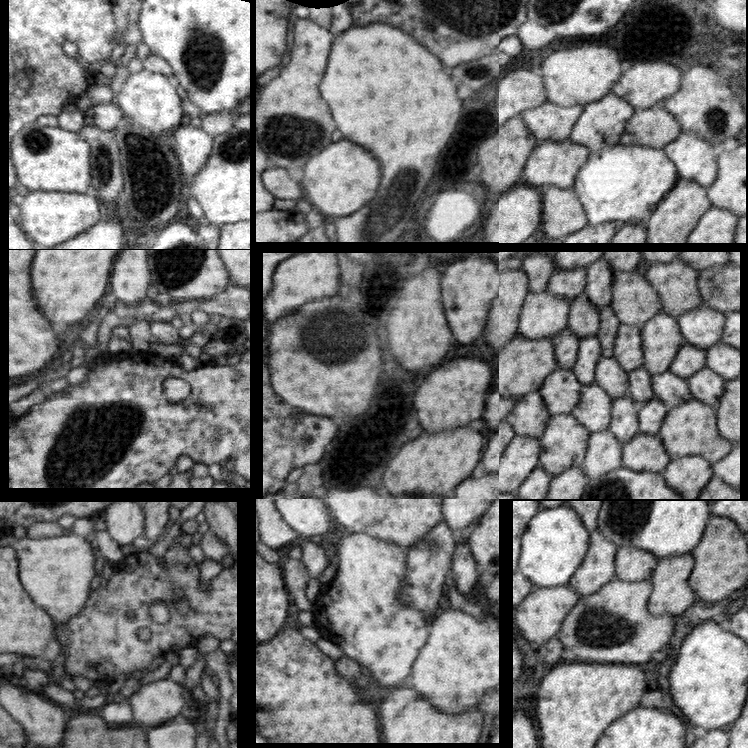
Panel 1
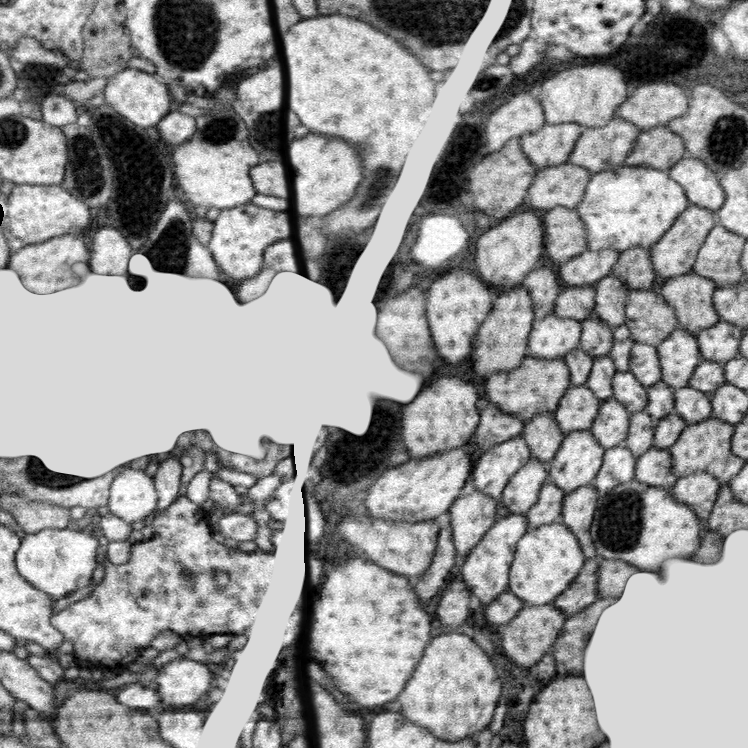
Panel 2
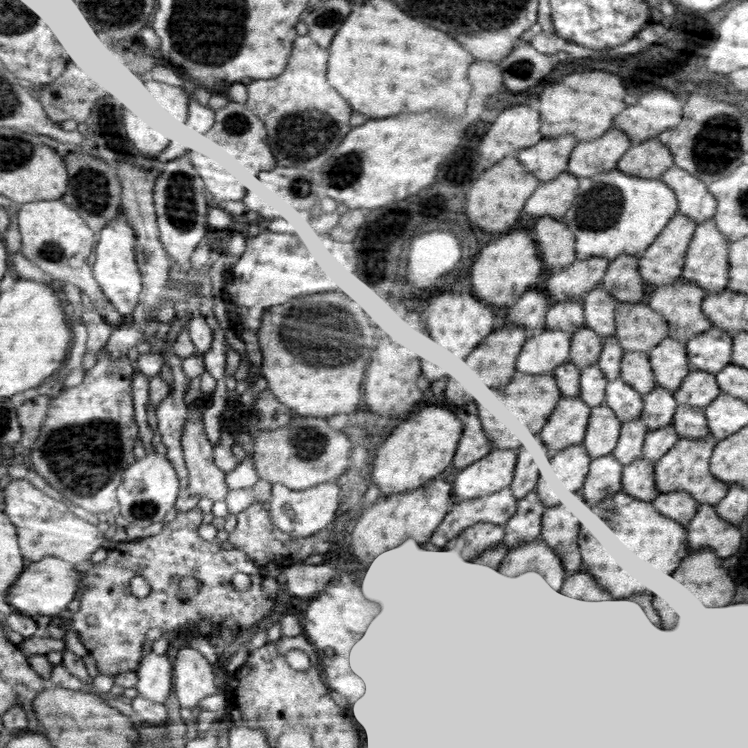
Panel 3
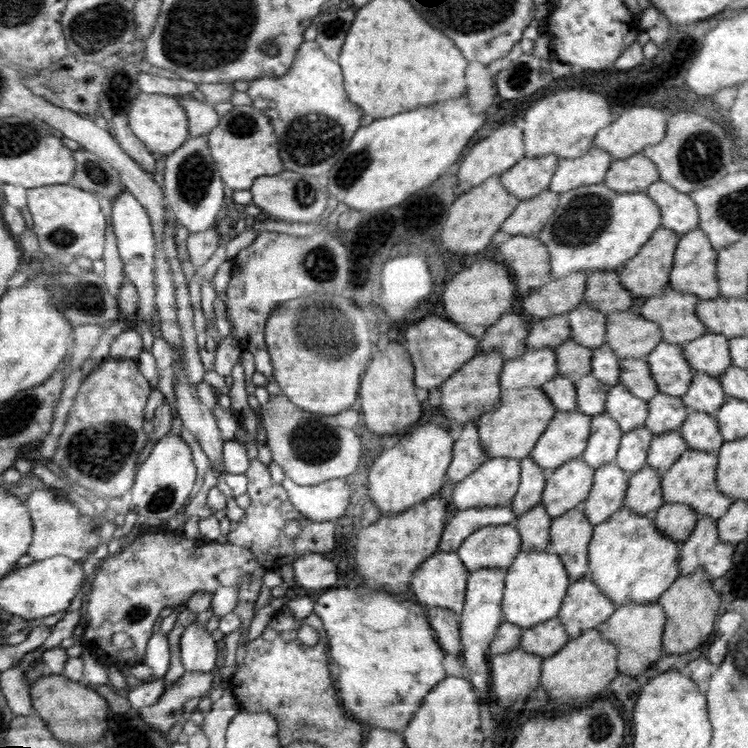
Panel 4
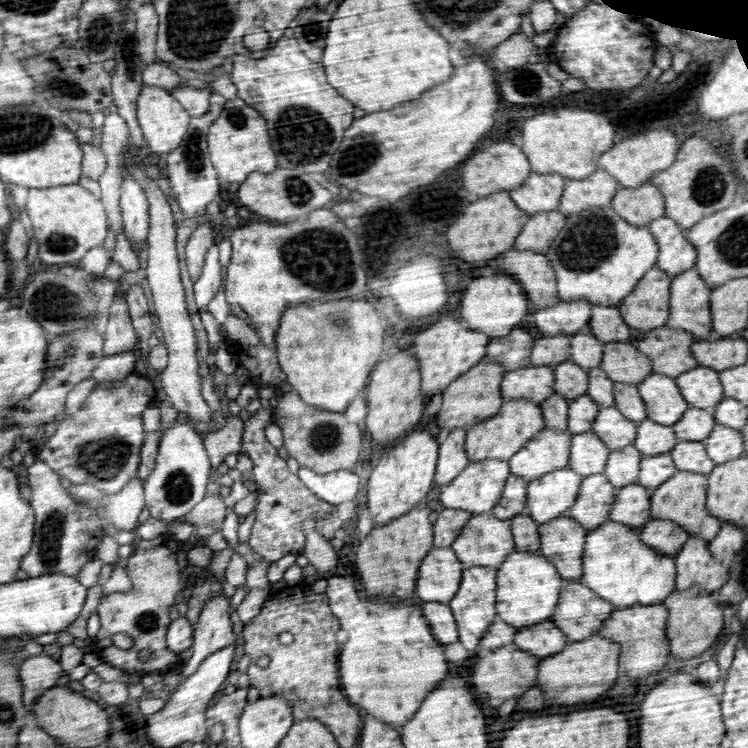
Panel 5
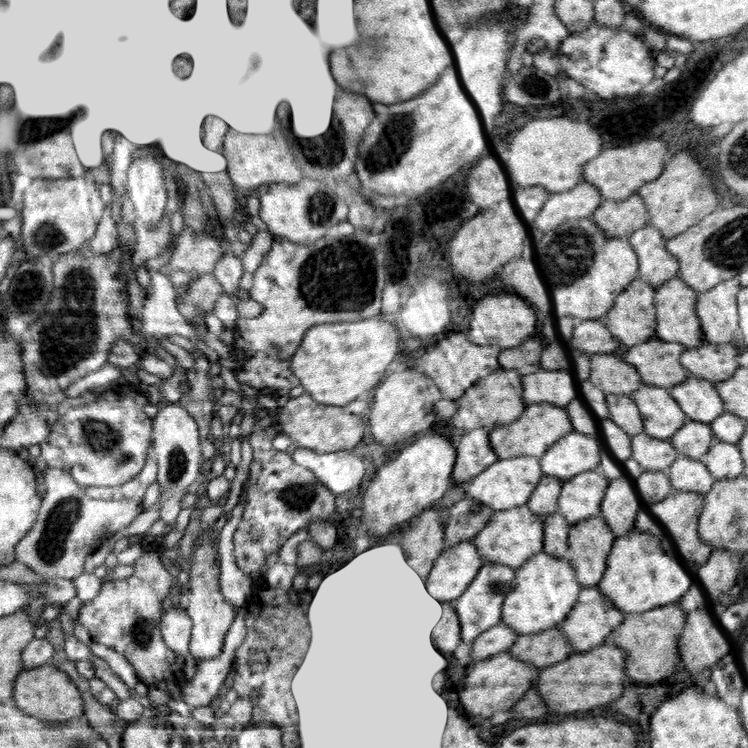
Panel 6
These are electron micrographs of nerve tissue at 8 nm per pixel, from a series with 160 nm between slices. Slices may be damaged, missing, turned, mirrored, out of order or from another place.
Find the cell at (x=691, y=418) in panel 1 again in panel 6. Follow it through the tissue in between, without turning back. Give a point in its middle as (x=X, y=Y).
(x=674, y=522)

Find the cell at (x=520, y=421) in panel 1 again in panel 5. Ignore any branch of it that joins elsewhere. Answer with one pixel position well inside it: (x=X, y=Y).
(x=513, y=502)

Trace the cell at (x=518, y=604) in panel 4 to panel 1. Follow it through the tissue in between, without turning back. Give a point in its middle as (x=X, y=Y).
(x=556, y=543)

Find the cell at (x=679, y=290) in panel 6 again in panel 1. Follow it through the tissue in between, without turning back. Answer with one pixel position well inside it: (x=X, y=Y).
(x=714, y=237)

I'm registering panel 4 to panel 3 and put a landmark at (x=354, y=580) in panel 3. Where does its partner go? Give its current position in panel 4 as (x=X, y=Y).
(x=360, y=575)

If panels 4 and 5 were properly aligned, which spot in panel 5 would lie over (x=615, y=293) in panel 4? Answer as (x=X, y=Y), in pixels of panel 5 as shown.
(x=617, y=312)

